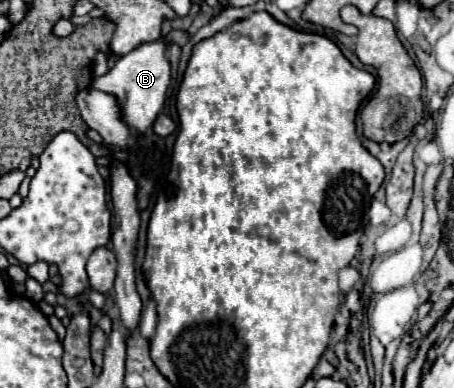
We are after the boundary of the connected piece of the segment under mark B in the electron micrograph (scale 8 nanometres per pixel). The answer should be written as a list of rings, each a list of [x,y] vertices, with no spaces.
[[[164,19],[162,37],[158,41],[142,43],[134,51],[122,55],[104,77],[94,79],[96,89],[116,95],[122,107],[124,121],[128,123],[128,127],[134,127],[138,133],[144,133],[154,123],[166,99],[166,89],[170,85],[170,61],[166,57],[166,36],[171,29],[171,21]]]

